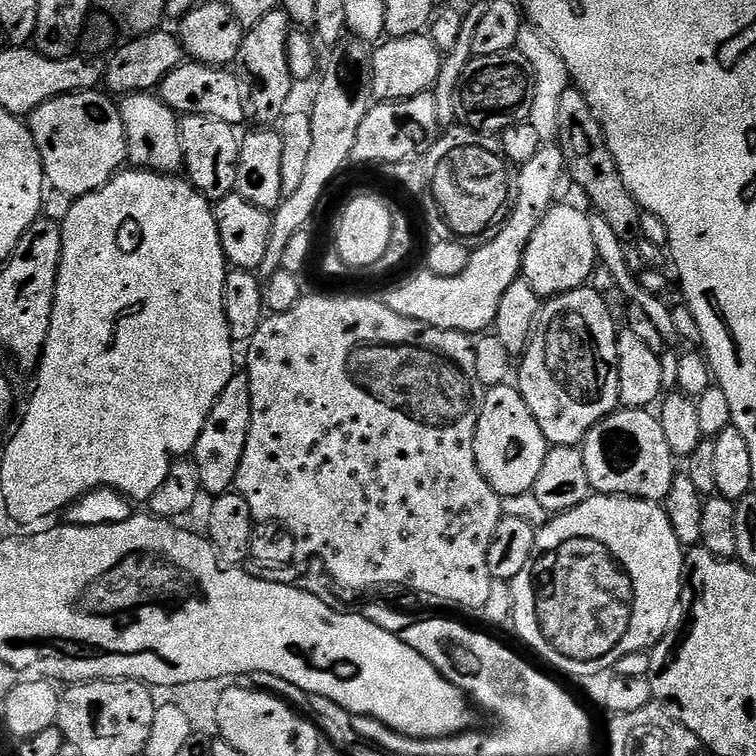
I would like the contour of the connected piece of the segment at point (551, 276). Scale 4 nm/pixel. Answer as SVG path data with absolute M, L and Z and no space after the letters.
M557 203L541 218L526 246L522 278L534 286L540 297L551 298L585 287L597 267L589 213L584 213L580 208L571 208L568 204Z

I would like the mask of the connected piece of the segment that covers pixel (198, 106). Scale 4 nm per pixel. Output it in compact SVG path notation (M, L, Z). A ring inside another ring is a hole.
M185 62L170 70L158 89L158 95L166 106L170 106L180 116L206 114L210 118L222 118L222 122L230 122L240 126L246 116L246 93L240 87L240 77L227 67L216 67L210 64Z

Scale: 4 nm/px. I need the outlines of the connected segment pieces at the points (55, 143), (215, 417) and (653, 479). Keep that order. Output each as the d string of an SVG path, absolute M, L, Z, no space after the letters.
M100 90L66 94L38 106L30 117L30 131L42 158L45 181L73 198L97 192L109 184L128 159L119 103Z
M234 374L230 378L230 382L226 382L226 390L222 390L222 394L218 394L218 402L214 402L214 410L210 410L210 418L206 418L206 426L202 426L202 434L190 453L198 470L201 489L208 492L212 497L223 496L224 493L233 491L238 466L242 466L242 454L246 454L246 442L250 438L251 417L250 382L247 375Z
M621 407L611 412L588 431L582 451L586 478L590 478L592 492L601 496L633 496L639 500L662 502L666 494L670 494L672 480L678 475L659 419L643 408Z

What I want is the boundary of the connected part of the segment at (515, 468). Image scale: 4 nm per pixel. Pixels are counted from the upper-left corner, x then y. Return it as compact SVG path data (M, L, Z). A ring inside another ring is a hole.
M506 383L485 391L482 414L478 418L478 430L474 434L474 454L478 470L500 497L522 494L535 489L536 479L542 471L542 462L546 462L549 447L548 439L542 434L538 422L534 422L534 414L530 414L530 406L526 406L519 387Z

